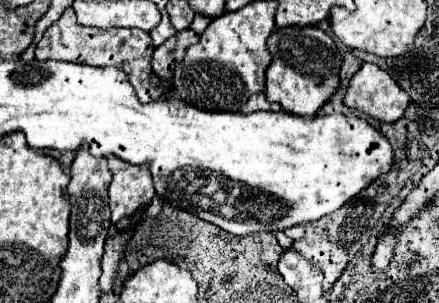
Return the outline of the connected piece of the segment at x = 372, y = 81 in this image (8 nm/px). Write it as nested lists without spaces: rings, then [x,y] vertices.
[[[364,63],[350,79],[344,105],[378,121],[394,123],[404,115],[408,99],[406,91],[384,69],[374,63]]]

